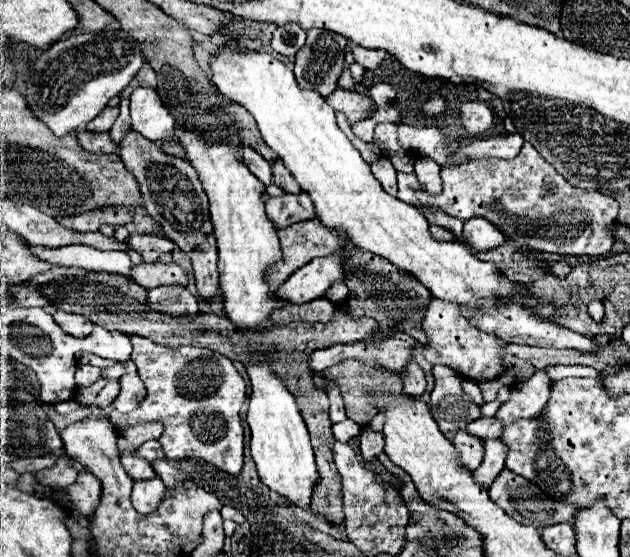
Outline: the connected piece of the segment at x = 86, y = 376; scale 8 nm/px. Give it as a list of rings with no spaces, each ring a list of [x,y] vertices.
[[[79,365],[75,373],[75,381],[79,388],[85,388],[101,376],[101,370],[90,365]]]

